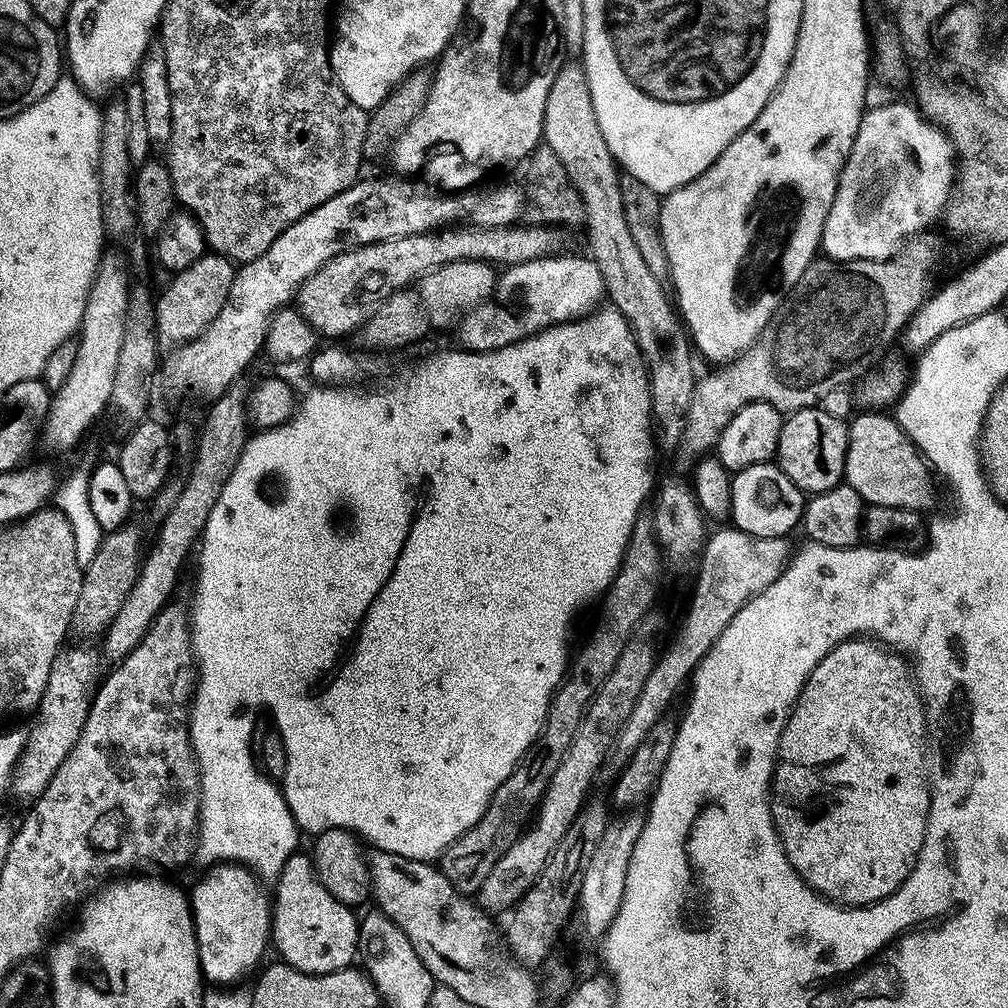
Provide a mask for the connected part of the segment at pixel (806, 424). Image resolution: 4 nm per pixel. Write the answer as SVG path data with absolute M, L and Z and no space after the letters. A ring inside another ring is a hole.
M813 406L791 413L785 419L774 457L775 463L805 494L825 492L844 479L844 463L848 449L848 424L838 417Z

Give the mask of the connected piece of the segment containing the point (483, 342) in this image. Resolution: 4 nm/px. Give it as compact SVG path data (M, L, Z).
M581 254L581 256L564 255L543 256L530 262L507 265L497 275L496 289L493 290L492 295L460 317L454 328L456 340L460 343L457 345L465 352L498 350L502 346L517 344L522 338L532 336L544 328L579 320L581 316L595 312L597 308L601 307L606 293L602 282L602 274L593 262L592 257L587 254Z

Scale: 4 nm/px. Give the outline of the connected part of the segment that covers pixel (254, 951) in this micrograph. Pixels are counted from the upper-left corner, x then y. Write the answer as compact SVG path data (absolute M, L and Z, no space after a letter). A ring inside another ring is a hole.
M221 863L212 866L208 877L190 892L192 906L192 921L196 924L196 941L200 955L200 971L204 973L205 981L216 986L232 986L235 980L240 980L264 956L264 947L270 944L270 929L272 926L272 906L270 896L264 893L265 885L258 879L256 873L239 864Z

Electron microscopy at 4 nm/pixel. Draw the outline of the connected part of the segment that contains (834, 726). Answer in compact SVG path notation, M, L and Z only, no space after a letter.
M868 638L843 640L836 648L831 648L814 666L814 670L804 683L804 689L796 699L776 746L776 763L770 785L770 803L772 806L772 825L776 827L776 836L784 848L790 866L801 876L805 884L819 892L825 900L841 906L867 906L885 900L894 894L906 882L908 875L920 857L924 845L924 835L928 829L928 811L932 794L930 776L926 771L926 721L924 719L924 701L922 693L914 679L913 669L903 655L889 650L879 642Z

